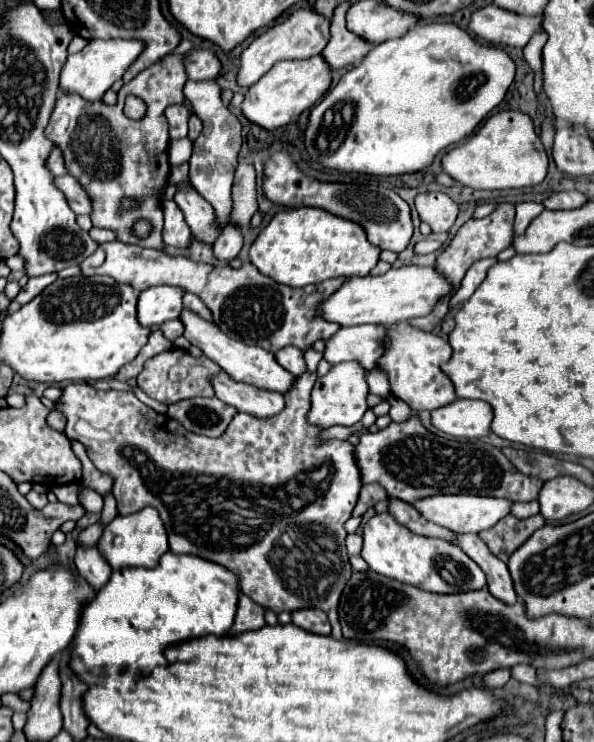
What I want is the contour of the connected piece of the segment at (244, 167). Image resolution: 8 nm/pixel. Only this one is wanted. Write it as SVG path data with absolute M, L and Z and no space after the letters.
M246 162L238 164L234 188L232 188L232 200L234 200L234 208L232 208L230 222L238 226L248 226L252 214L258 212L256 172L252 164L246 164Z

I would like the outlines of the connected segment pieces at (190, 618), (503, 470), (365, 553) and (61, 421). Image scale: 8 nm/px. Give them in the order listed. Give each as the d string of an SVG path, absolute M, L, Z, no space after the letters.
M166 552L156 568L114 570L94 602L90 602L82 612L76 640L70 646L70 670L74 670L74 674L78 674L78 678L88 686L94 686L100 676L114 674L118 677L111 677L110 682L117 682L118 690L132 690L140 678L148 676L156 668L168 666L164 656L166 648L208 634L226 634L236 616L238 590L238 578L230 574L230 570L190 554Z
M416 414L404 424L392 422L388 428L376 434L366 432L364 438L360 436L360 442L354 446L354 458L358 460L362 484L378 482L384 486L390 498L406 500L408 504L434 494L476 494L506 498L510 502L530 502L538 498L542 488L542 480L518 474L510 460L504 458L500 448L480 440L442 440L428 434Z
M376 514L366 522L364 548L360 556L368 562L370 570L436 594L458 594L480 590L486 586L486 576L482 568L458 546L446 540L412 534L410 530L406 530L406 526L398 524L392 514Z
M52 410L48 414L48 426L58 430L58 432L64 432L64 426L66 426L66 416L60 412L60 410Z

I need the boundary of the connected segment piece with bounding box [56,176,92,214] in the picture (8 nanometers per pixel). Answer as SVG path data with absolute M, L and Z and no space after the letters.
M60 176L60 178L56 178L56 186L66 194L66 200L68 200L70 208L76 214L90 214L90 210L92 210L90 196L82 190L82 186L80 186L80 182L76 178Z

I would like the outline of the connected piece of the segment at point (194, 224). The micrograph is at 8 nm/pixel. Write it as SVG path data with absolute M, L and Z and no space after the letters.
M178 190L174 202L182 208L188 226L192 228L194 238L204 244L214 244L218 238L218 226L214 226L214 210L212 206L194 190Z

